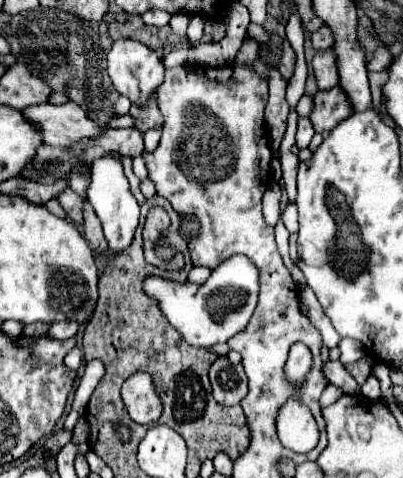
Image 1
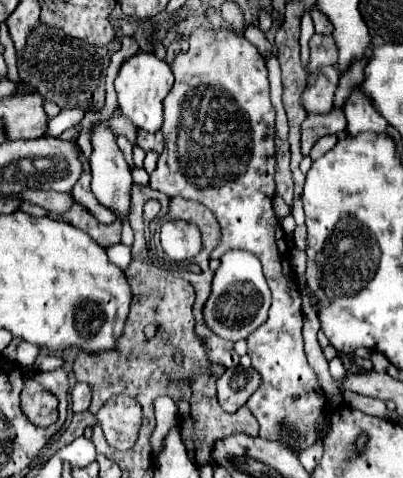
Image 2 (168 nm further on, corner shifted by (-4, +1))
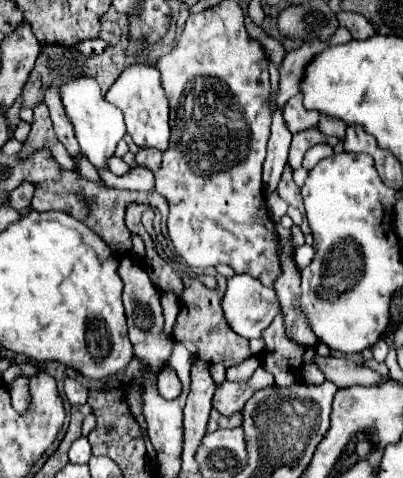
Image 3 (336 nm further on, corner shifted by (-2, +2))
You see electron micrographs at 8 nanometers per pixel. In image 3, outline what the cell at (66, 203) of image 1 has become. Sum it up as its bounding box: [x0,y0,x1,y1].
[6,184,34,212]

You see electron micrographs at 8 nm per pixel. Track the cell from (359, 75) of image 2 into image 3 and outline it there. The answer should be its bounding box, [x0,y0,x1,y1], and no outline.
[318,116,346,138]

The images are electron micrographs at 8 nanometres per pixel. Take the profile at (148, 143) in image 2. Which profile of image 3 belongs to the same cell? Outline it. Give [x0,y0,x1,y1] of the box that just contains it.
[136,148,162,172]

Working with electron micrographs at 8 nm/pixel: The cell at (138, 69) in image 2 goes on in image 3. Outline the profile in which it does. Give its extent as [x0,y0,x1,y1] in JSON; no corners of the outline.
[106,64,170,150]

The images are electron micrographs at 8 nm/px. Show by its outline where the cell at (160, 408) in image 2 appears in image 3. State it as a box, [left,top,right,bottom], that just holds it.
[158,368,182,400]

